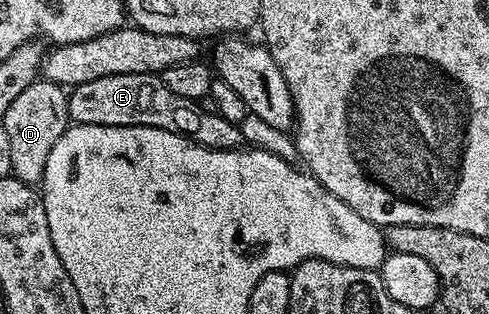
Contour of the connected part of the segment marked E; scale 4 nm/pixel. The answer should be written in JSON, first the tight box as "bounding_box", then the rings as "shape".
{"bounding_box":[66,73,243,149],"shape":[[[157,73],[148,75],[104,75],[104,79],[92,79],[92,83],[80,83],[69,90],[66,102],[70,120],[75,125],[103,125],[104,127],[156,127],[160,131],[172,131],[187,137],[209,149],[243,148],[242,125],[228,123],[224,115],[203,111],[198,102],[175,95],[164,87]]]}

